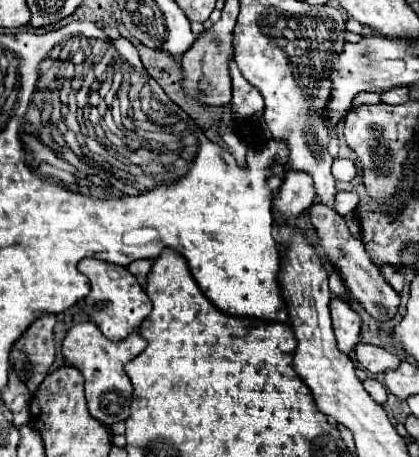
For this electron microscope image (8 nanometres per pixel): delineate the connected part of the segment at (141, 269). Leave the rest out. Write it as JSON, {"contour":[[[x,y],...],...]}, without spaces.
{"contour":[[[137,260],[137,262],[131,262],[131,264],[129,264],[129,272],[133,272],[133,274],[137,276],[137,280],[139,280],[141,284],[145,284],[147,274],[149,274],[149,270],[151,270],[151,264],[153,264],[153,260]]]}

